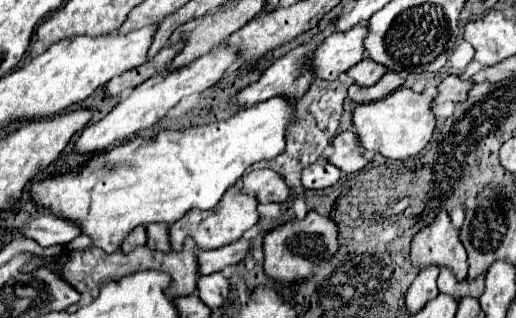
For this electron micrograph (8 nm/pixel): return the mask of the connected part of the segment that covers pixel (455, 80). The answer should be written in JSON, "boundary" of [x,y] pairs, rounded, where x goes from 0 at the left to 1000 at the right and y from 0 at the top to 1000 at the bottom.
{"boundary":[[[866,239],[851,270],[847,270],[847,302],[839,314],[839,327],[855,327],[855,321],[897,321],[905,308],[905,289],[917,264],[909,252],[897,252],[893,239]]]}

